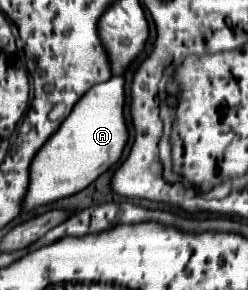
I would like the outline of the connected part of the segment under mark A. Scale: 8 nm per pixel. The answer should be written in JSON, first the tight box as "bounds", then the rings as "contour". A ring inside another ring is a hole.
{"bounds":[20,77,128,211],"contour":[[[112,77],[94,85],[64,119],[60,129],[36,153],[30,169],[30,185],[20,201],[22,211],[54,203],[86,189],[98,175],[110,169],[122,155],[128,131],[124,121],[124,79]]]}

